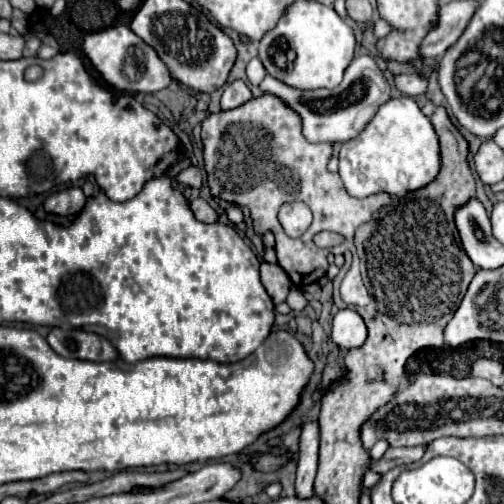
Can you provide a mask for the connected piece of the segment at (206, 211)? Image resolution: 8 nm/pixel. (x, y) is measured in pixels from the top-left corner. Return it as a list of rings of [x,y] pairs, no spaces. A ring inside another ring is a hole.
[[[200,197],[190,203],[190,208],[194,211],[194,217],[202,223],[216,223],[218,221],[218,213]]]

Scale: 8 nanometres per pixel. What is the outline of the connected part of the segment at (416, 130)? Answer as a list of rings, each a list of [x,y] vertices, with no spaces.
[[[402,95],[388,99],[364,131],[342,145],[338,161],[338,173],[348,195],[358,199],[380,191],[400,195],[420,189],[436,177],[440,171],[440,147],[430,119],[420,111],[412,97]]]

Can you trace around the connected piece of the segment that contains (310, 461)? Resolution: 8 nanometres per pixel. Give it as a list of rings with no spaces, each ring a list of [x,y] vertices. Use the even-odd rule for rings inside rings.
[[[306,421],[300,429],[298,439],[298,471],[296,471],[296,493],[298,497],[314,495],[314,477],[318,469],[318,423]]]

